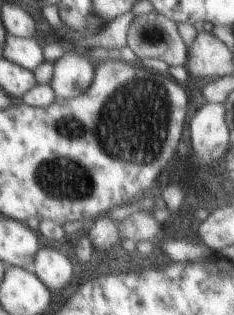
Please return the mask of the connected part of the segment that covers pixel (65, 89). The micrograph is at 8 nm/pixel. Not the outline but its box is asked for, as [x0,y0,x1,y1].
[50,49,95,100]

